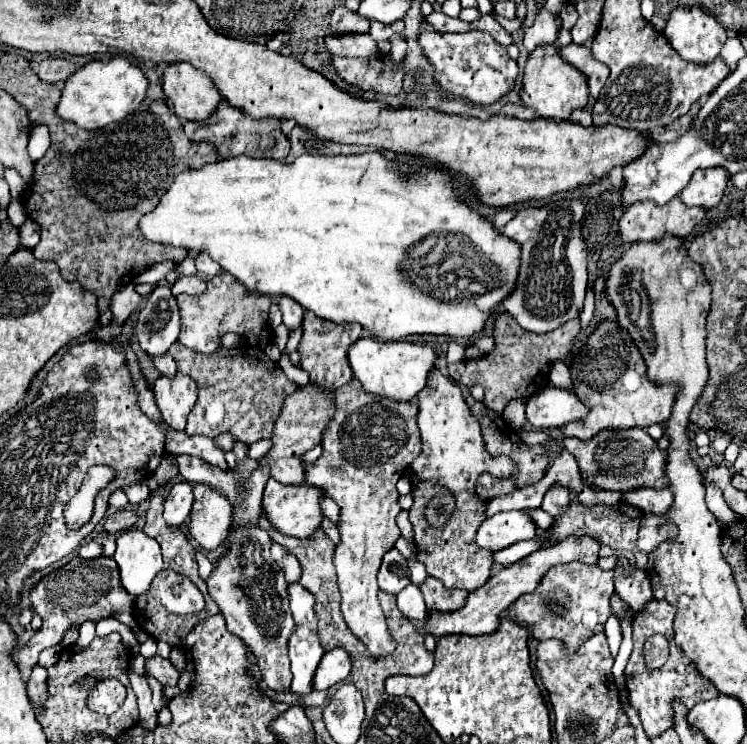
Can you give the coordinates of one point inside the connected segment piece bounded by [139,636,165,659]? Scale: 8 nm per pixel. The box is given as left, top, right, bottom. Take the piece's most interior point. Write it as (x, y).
(149, 648)

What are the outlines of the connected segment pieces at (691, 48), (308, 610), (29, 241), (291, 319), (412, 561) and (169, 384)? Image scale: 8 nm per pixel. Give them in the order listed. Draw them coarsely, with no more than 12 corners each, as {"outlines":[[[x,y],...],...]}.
{"outlines":[[[675,7],[663,35],[693,63],[713,61],[725,27],[701,7]],[[289,583],[293,633],[288,656],[291,691],[313,691],[324,654],[317,637],[313,595]],[[33,219],[21,225],[21,245],[33,249],[41,227]],[[279,297],[283,323],[301,325],[305,309],[289,297]],[[409,557],[411,581],[421,585],[427,577],[423,563]],[[161,375],[153,393],[165,423],[183,431],[197,383]]]}

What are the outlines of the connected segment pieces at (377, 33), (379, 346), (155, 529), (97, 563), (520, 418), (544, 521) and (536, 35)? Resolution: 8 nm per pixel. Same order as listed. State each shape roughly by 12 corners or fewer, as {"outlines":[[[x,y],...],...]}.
{"outlines":[[[371,21],[369,35],[375,41],[389,39],[403,31],[403,21],[383,25]],[[411,341],[349,349],[365,391],[411,401],[437,355]],[[164,481],[151,495],[143,533],[157,539],[169,569],[205,595],[185,527],[163,519]],[[73,557],[31,591],[43,625],[13,653],[25,683],[45,647],[129,611],[111,557]],[[513,399],[503,417],[519,431],[525,425],[525,399]],[[527,509],[539,529],[553,527],[553,517],[541,509]],[[539,9],[525,29],[523,45],[531,53],[537,45],[555,43],[561,19]]]}

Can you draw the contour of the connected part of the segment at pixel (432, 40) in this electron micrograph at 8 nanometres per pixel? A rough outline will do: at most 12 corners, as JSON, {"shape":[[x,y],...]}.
{"shape":[[483,31],[435,33],[419,45],[443,91],[491,105],[519,75]]}

